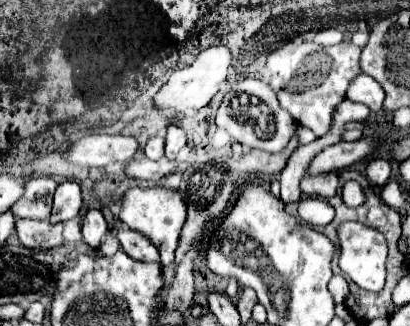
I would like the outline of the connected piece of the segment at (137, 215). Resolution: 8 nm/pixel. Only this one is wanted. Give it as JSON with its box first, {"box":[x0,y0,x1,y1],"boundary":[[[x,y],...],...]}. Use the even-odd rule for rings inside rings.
{"box":[119,186,187,266],"boundary":[[[133,186],[121,196],[119,208],[121,208],[119,220],[125,226],[145,234],[161,252],[161,264],[169,266],[173,262],[173,252],[179,242],[179,232],[181,232],[181,226],[187,216],[187,206],[185,206],[183,194],[177,188],[165,188],[165,186],[153,186],[153,188]]]}

